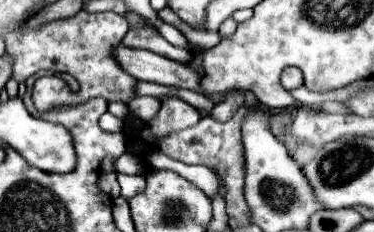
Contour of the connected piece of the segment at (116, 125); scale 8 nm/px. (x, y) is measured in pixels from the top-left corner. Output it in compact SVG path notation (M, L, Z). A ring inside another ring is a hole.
M107 111L107 113L103 113L103 115L99 117L99 127L101 127L103 131L107 131L107 133L117 133L117 131L123 129L123 121Z

